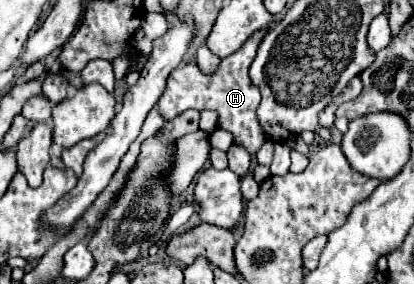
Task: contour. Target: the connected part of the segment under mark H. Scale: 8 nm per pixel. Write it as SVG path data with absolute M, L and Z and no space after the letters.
M265 32L253 34L253 38L249 38L249 42L245 42L245 46L241 50L237 50L235 54L221 60L221 66L213 76L201 74L195 62L189 62L185 66L181 64L179 68L175 68L171 72L171 76L167 80L167 88L165 88L165 92L159 100L161 116L165 120L171 120L171 118L175 118L177 114L181 114L183 110L189 110L189 108L215 110L219 114L217 124L233 134L235 144L241 144L243 148L247 148L247 152L255 154L265 142L265 132L261 130L261 124L259 124L257 114L255 114L259 100L261 100L261 94L259 94L257 86L251 84L247 72L249 72L249 66L255 58L257 46L259 46L263 36L265 36Z

